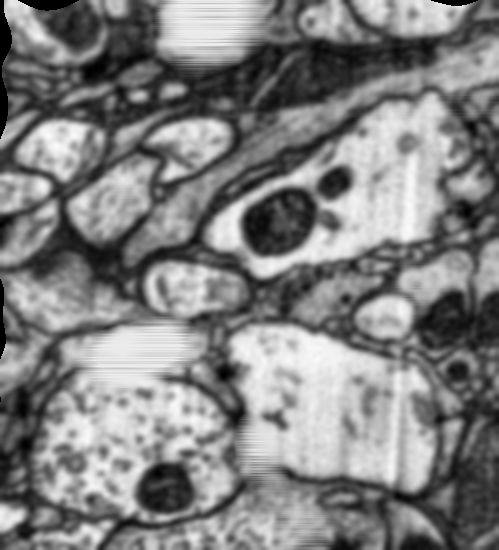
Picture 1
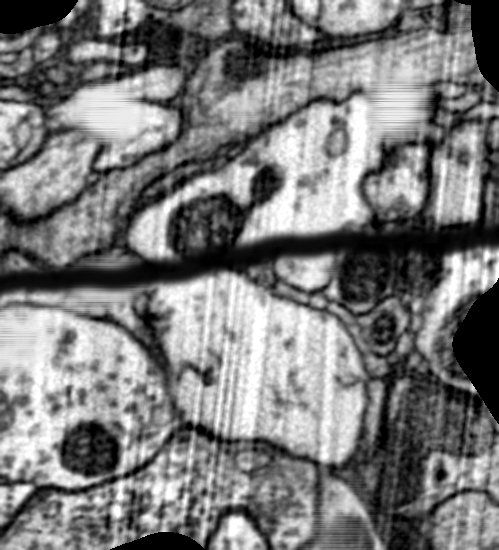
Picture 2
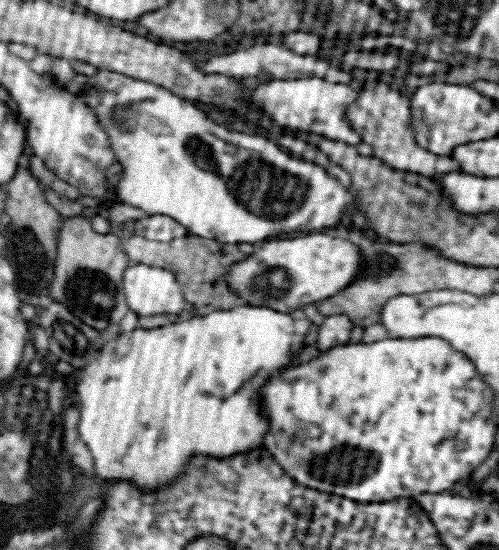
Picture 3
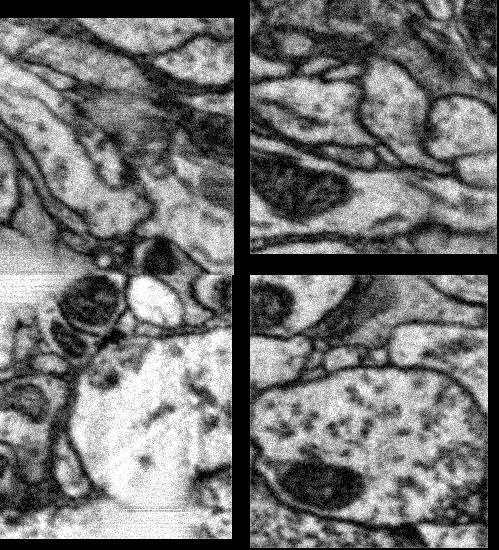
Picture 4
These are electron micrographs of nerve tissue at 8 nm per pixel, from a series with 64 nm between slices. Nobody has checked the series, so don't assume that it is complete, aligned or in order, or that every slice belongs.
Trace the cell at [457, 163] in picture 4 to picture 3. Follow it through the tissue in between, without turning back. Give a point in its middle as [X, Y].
[493, 157]

